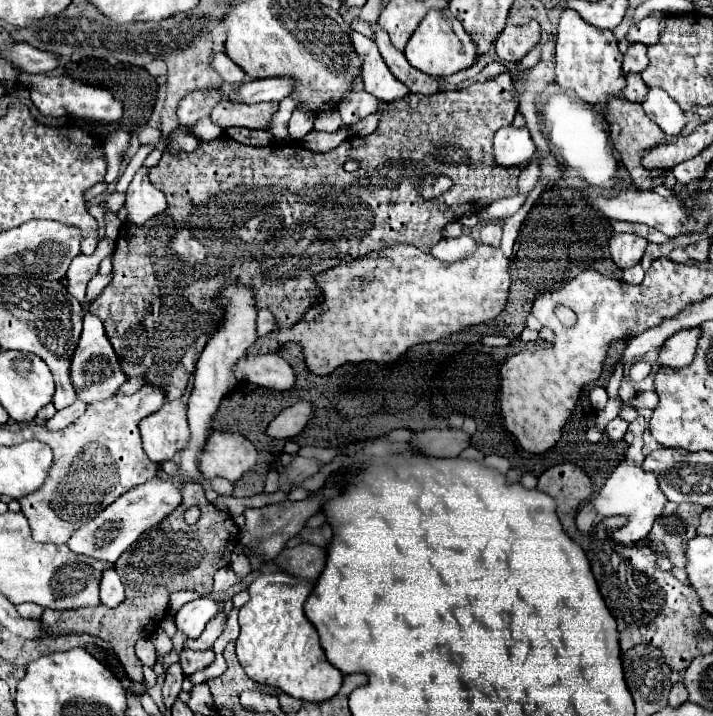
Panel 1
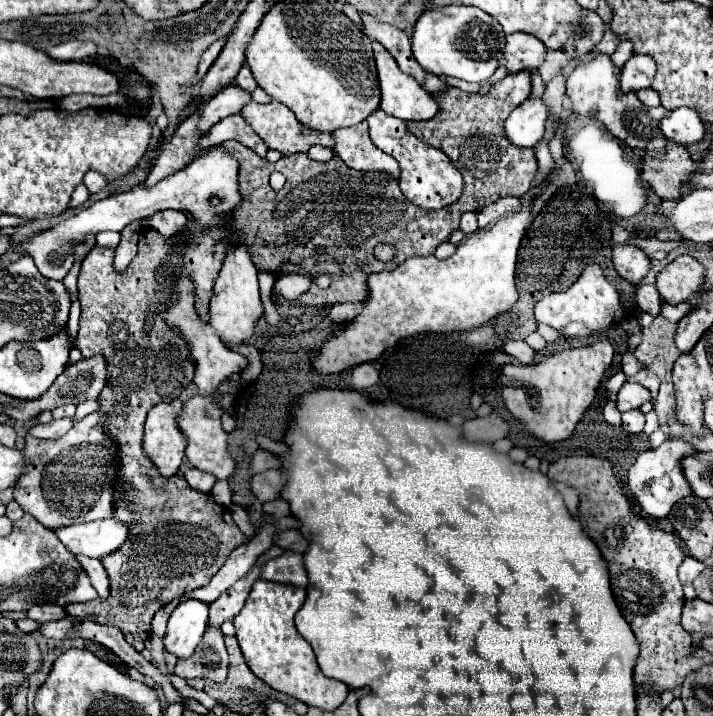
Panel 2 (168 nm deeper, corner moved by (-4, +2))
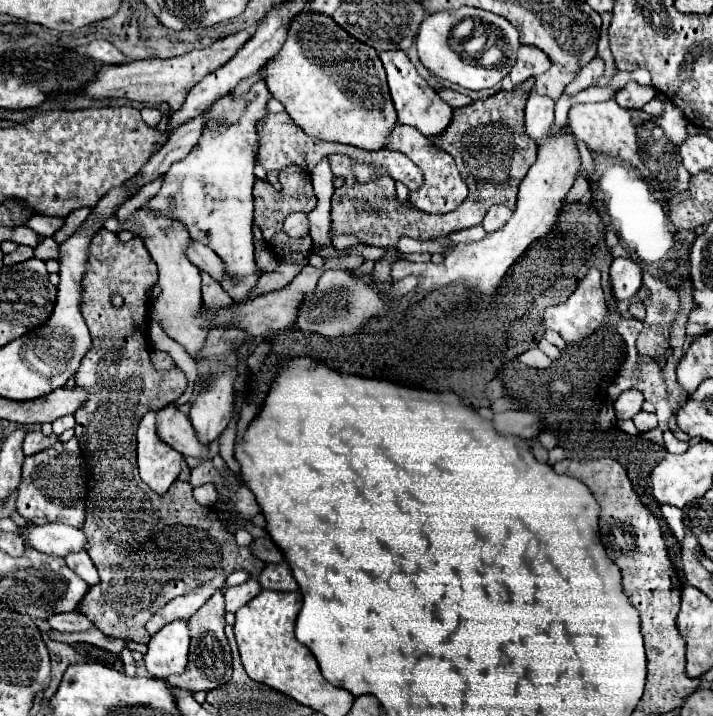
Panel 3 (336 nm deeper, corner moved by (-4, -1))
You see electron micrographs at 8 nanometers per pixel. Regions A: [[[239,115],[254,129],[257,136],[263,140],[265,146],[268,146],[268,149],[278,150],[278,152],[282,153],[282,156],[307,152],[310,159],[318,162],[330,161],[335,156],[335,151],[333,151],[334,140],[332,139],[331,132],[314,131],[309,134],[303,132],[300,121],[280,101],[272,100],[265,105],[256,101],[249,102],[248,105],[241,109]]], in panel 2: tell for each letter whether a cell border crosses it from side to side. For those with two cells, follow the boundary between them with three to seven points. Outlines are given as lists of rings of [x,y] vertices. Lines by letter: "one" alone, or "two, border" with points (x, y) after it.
A: two, border (332, 148), (315, 144), (307, 152)

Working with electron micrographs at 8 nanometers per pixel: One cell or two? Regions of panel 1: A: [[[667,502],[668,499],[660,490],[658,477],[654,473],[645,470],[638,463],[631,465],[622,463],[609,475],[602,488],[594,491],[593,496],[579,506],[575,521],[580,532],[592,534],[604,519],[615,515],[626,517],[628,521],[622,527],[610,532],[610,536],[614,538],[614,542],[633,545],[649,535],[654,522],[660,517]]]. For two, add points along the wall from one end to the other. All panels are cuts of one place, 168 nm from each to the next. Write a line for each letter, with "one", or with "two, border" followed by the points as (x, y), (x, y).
A: one

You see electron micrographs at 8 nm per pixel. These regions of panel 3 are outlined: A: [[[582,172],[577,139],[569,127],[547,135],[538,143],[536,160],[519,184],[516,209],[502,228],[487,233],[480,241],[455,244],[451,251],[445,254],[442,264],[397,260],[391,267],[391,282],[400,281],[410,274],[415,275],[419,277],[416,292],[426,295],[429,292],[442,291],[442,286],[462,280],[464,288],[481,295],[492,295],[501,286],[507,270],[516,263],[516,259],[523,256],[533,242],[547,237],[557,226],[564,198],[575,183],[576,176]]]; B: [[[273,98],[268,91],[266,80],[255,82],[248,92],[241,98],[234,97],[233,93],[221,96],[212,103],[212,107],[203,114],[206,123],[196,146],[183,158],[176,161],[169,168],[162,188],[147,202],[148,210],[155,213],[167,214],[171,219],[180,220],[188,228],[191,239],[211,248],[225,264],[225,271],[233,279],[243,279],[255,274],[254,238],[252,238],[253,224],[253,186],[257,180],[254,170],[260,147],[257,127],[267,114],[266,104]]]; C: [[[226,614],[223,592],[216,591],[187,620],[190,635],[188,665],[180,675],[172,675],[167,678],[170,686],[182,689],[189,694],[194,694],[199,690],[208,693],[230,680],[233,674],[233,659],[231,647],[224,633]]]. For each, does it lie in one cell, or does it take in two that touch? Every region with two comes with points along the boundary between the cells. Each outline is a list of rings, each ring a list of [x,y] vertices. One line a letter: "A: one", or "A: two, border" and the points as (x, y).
A: one
B: one
C: one

